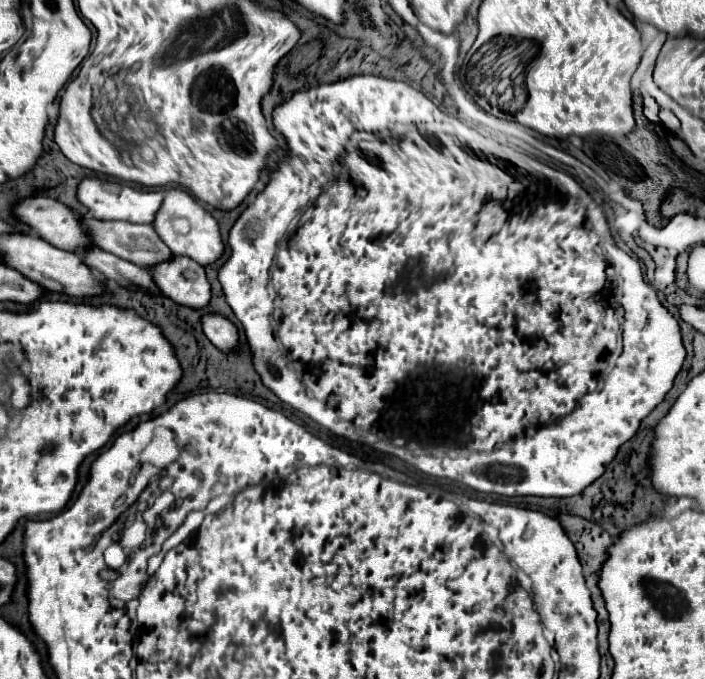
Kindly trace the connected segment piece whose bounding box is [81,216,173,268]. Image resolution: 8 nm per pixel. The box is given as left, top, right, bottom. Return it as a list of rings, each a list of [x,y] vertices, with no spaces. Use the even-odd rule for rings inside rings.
[[[81,216],[81,224],[85,226],[87,236],[95,246],[99,246],[105,252],[111,252],[123,260],[129,260],[141,268],[149,268],[151,264],[169,260],[173,254],[171,250],[161,242],[161,238],[155,234],[153,226],[149,224],[129,224],[129,222],[115,222],[115,220],[91,220],[87,216]]]

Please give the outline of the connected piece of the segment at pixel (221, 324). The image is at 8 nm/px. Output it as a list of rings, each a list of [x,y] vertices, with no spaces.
[[[205,314],[201,318],[201,326],[205,336],[223,352],[231,352],[237,342],[239,342],[239,334],[235,324],[231,324],[225,316],[221,314]]]

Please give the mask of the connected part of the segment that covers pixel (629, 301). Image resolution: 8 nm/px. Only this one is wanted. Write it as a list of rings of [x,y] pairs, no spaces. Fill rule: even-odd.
[[[359,74],[359,76],[349,76],[349,78],[343,78],[343,80],[337,80],[337,82],[333,82],[333,84],[319,84],[319,86],[313,86],[313,88],[307,88],[307,90],[301,90],[301,92],[295,92],[295,94],[293,94],[293,96],[291,96],[291,98],[289,98],[289,100],[285,100],[285,102],[283,102],[283,104],[279,104],[279,106],[277,106],[277,108],[275,108],[275,112],[273,112],[273,128],[275,128],[275,130],[277,130],[277,132],[281,132],[281,136],[283,136],[283,138],[285,138],[285,142],[287,142],[287,144],[289,144],[289,154],[287,154],[287,158],[285,158],[285,160],[281,160],[281,162],[279,162],[279,168],[277,168],[277,170],[275,170],[275,172],[273,172],[273,174],[271,174],[271,178],[269,178],[269,182],[267,182],[267,186],[265,186],[265,188],[263,188],[263,190],[261,190],[261,192],[259,192],[259,194],[257,194],[257,198],[255,198],[255,200],[253,200],[253,202],[251,202],[251,204],[249,204],[249,206],[247,206],[247,208],[245,208],[245,210],[243,210],[243,212],[241,212],[241,216],[239,216],[239,218],[237,218],[237,220],[235,220],[235,224],[233,224],[233,228],[231,228],[231,232],[229,232],[229,248],[231,248],[231,256],[229,256],[229,260],[227,260],[227,262],[225,262],[225,264],[223,264],[223,266],[221,266],[221,270],[219,270],[219,282],[221,282],[221,286],[223,286],[223,292],[225,292],[225,300],[227,300],[227,304],[229,304],[229,306],[231,306],[231,308],[233,308],[233,312],[235,312],[235,316],[237,316],[237,320],[239,320],[239,322],[241,322],[241,324],[243,324],[243,332],[245,332],[245,338],[247,338],[247,344],[249,344],[249,348],[251,348],[251,356],[253,356],[253,366],[255,366],[255,372],[257,372],[257,374],[259,374],[259,378],[261,378],[261,382],[263,382],[263,384],[265,384],[265,386],[267,386],[267,388],[269,388],[269,390],[271,390],[271,392],[273,392],[273,394],[275,394],[275,396],[277,396],[277,398],[279,398],[279,400],[283,400],[283,402],[285,402],[285,404],[289,404],[289,406],[293,406],[293,408],[297,408],[297,410],[301,410],[301,412],[303,412],[303,414],[307,414],[307,416],[309,416],[309,418],[313,418],[313,420],[315,420],[315,422],[317,422],[317,424],[321,424],[321,426],[323,426],[323,428],[327,428],[327,430],[329,430],[329,432],[333,432],[333,434],[335,434],[335,436],[345,436],[345,438],[349,438],[349,440],[353,440],[353,442],[359,442],[359,444],[365,444],[365,446],[371,446],[371,448],[373,448],[373,450],[379,450],[379,452],[385,452],[385,454],[393,454],[393,456],[397,456],[397,458],[399,458],[399,460],[403,460],[403,462],[407,462],[407,464],[411,464],[411,466],[413,466],[413,468],[417,468],[417,470],[421,470],[421,472],[423,472],[423,474],[429,474],[429,476],[437,476],[437,478],[449,478],[449,480],[455,480],[455,482],[461,482],[461,484],[465,484],[465,486],[471,486],[471,488],[473,488],[473,490],[477,490],[477,492],[483,492],[483,494],[501,494],[501,496],[545,496],[545,498],[549,498],[549,496],[553,496],[553,498],[569,498],[569,496],[577,496],[577,494],[581,494],[581,492],[583,492],[583,490],[585,490],[585,488],[587,488],[587,486],[589,486],[589,484],[593,484],[593,480],[597,480],[597,478],[599,478],[599,476],[601,476],[601,474],[603,474],[603,472],[605,472],[605,466],[607,466],[607,464],[609,464],[609,462],[611,462],[611,460],[613,460],[613,458],[615,458],[615,456],[617,456],[617,452],[619,452],[619,446],[621,446],[621,444],[625,444],[625,442],[627,442],[627,440],[629,440],[629,438],[633,438],[633,436],[635,436],[635,432],[637,432],[637,428],[639,428],[639,424],[641,424],[641,420],[643,420],[643,418],[645,418],[645,416],[647,416],[647,414],[649,414],[649,412],[651,412],[651,410],[653,410],[653,408],[655,408],[655,406],[657,406],[657,404],[659,404],[659,402],[661,402],[661,400],[663,400],[663,398],[665,398],[665,394],[667,394],[667,392],[669,392],[669,390],[671,390],[671,386],[673,386],[673,380],[675,380],[675,376],[677,376],[677,372],[679,372],[679,370],[681,370],[681,366],[683,366],[683,360],[685,360],[685,346],[683,346],[683,340],[681,340],[681,328],[679,328],[679,322],[677,322],[677,320],[675,320],[675,318],[673,318],[673,314],[671,314],[671,312],[669,312],[669,310],[667,310],[667,308],[665,308],[665,306],[663,306],[663,304],[661,304],[661,300],[659,300],[659,296],[657,296],[657,292],[655,292],[655,290],[653,290],[653,286],[649,286],[649,284],[647,284],[647,282],[645,282],[645,280],[643,280],[643,270],[641,270],[641,264],[639,264],[639,260],[635,260],[635,258],[633,258],[633,256],[629,256],[629,254],[627,254],[627,252],[623,252],[623,250],[621,250],[621,248],[619,248],[619,246],[617,246],[617,244],[615,244],[615,240],[613,240],[613,234],[611,234],[611,230],[609,230],[609,224],[607,224],[607,216],[605,216],[605,210],[603,210],[603,206],[601,206],[601,204],[597,204],[597,202],[595,202],[595,200],[593,200],[593,198],[591,198],[591,194],[589,194],[589,192],[587,192],[587,190],[585,190],[585,188],[583,188],[583,186],[581,186],[581,184],[579,184],[579,182],[577,182],[577,180],[575,180],[575,178],[573,178],[573,176],[569,176],[569,174],[567,174],[567,172],[563,172],[563,170],[557,170],[557,168],[551,168],[551,166],[549,166],[549,164],[545,164],[545,162],[541,162],[541,160],[535,160],[535,158],[531,158],[531,156],[527,156],[527,154],[523,154],[523,152],[521,152],[521,150],[517,150],[517,148],[511,148],[511,146],[505,146],[505,144],[499,144],[499,142],[495,142],[495,140],[493,140],[493,164],[491,164],[491,162],[487,162],[487,160],[489,160],[489,158],[483,158],[483,156],[477,156],[477,154],[487,154],[487,138],[485,138],[485,136],[481,136],[481,134],[479,134],[479,132],[477,132],[477,130],[473,130],[473,128],[469,128],[469,126],[467,126],[467,124],[463,124],[463,122],[461,122],[461,120],[457,120],[457,118],[451,118],[451,120],[449,120],[449,126],[451,126],[451,128],[453,128],[453,132],[455,132],[455,134],[449,134],[449,132],[447,132],[447,130],[443,130],[443,128],[433,128],[433,126],[429,126],[429,124],[425,124],[425,122],[427,122],[427,120],[423,120],[423,118],[421,118],[421,122],[419,122],[419,116],[425,116],[425,114],[423,114],[423,112],[421,112],[421,100],[429,100],[429,98],[427,98],[427,96],[425,96],[425,94],[423,94],[423,92],[419,92],[419,90],[417,90],[417,88],[413,88],[413,86],[411,86],[411,84],[407,84],[407,82],[403,82],[403,80],[393,80],[393,78],[383,78],[383,76],[373,76],[373,74]],[[413,116],[417,116],[417,124],[413,124],[413,122],[409,122],[409,124],[403,124],[403,122],[399,122],[399,120],[413,120]],[[351,166],[355,166],[355,168],[357,168],[357,172],[355,172],[355,174],[359,174],[359,176],[349,176],[349,168],[351,168]],[[619,306],[621,306],[621,310],[623,310],[623,320],[625,320],[625,322],[623,322],[623,328],[621,328],[621,338],[623,338],[623,352],[622,352],[622,344],[621,344],[621,341],[619,341],[619,342],[618,342],[618,343],[617,343],[617,332],[619,332],[619,316],[617,316],[617,312],[619,312]],[[607,363],[608,363],[608,367],[609,367],[609,368],[610,368],[610,369],[613,369],[613,370],[611,370],[611,374],[609,374],[609,376],[607,376],[607,378],[605,378],[605,382],[603,382],[603,388],[601,388],[601,390],[599,390],[599,378],[601,378],[601,372],[603,372],[603,370],[607,370]],[[461,452],[465,452],[465,454],[467,454],[467,452],[479,452],[479,454],[487,454],[487,460],[485,460],[485,462],[465,462],[465,460],[457,460],[457,458],[459,458],[459,454],[461,454]]]

